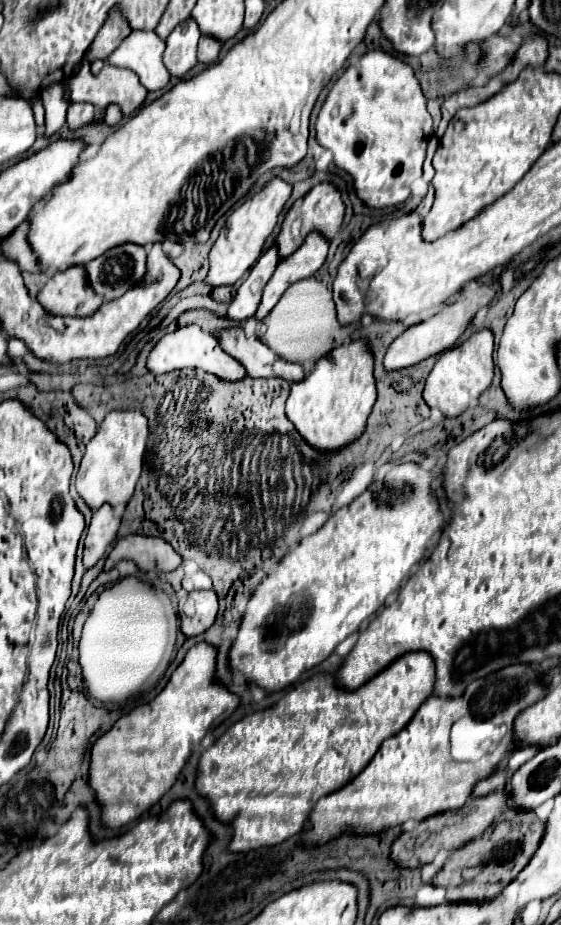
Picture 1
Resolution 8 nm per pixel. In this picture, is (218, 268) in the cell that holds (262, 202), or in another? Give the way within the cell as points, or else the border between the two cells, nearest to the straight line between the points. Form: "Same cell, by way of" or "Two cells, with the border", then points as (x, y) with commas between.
Same cell, by way of (238, 249)

